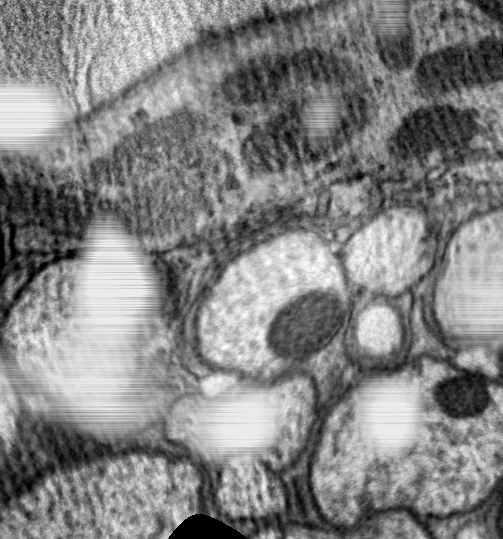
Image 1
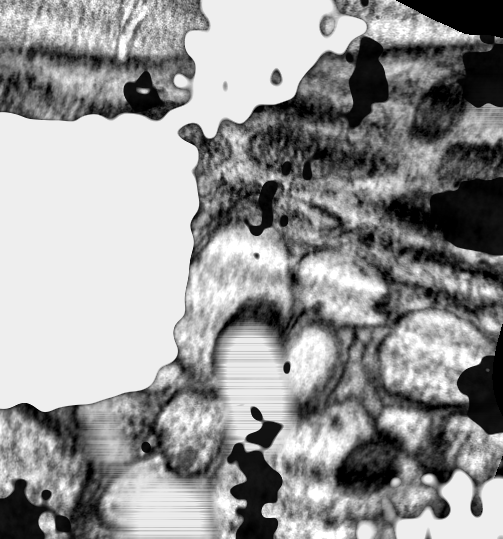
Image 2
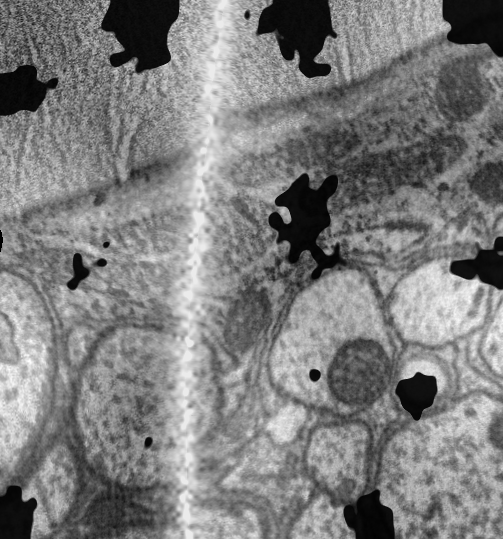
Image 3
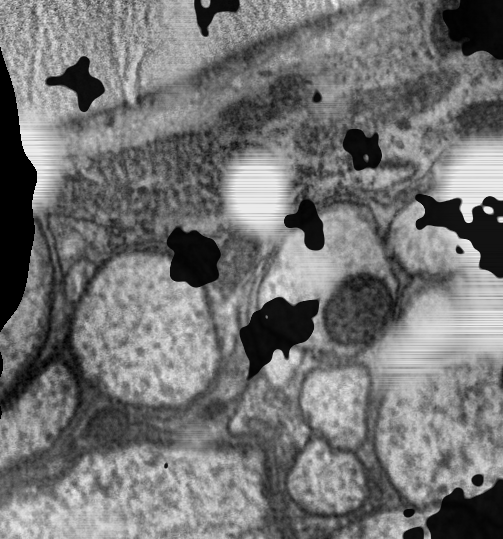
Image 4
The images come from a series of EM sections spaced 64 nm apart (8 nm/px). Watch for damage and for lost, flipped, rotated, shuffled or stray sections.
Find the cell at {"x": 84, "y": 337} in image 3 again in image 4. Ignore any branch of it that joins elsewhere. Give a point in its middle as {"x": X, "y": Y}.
{"x": 77, "y": 279}

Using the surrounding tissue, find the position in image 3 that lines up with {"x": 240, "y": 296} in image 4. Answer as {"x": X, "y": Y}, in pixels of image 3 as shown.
{"x": 251, "y": 356}

